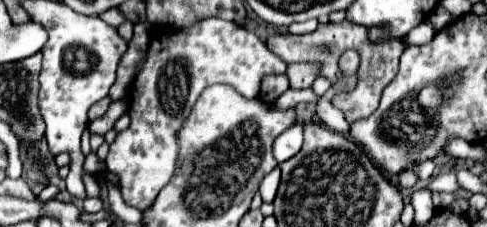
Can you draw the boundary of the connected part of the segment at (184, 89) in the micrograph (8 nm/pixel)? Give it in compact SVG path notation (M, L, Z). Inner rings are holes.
M207 17L189 27L151 31L147 61L141 67L141 71L137 73L137 77L131 85L131 91L129 91L131 125L115 137L115 141L109 147L109 155L105 159L107 169L119 175L121 195L123 195L125 203L143 211L143 209L151 207L157 193L169 183L169 179L173 177L173 171L175 171L177 131L181 129L193 103L197 101L197 97L201 95L201 91L205 87L209 87L213 83L225 83L225 85L231 85L243 97L257 99L259 91L261 91L261 81L267 75L281 75L285 71L287 71L285 61L281 61L277 55L273 55L267 49L267 45L257 39L255 33L251 33L245 27L239 27L233 21L225 21L219 17Z

